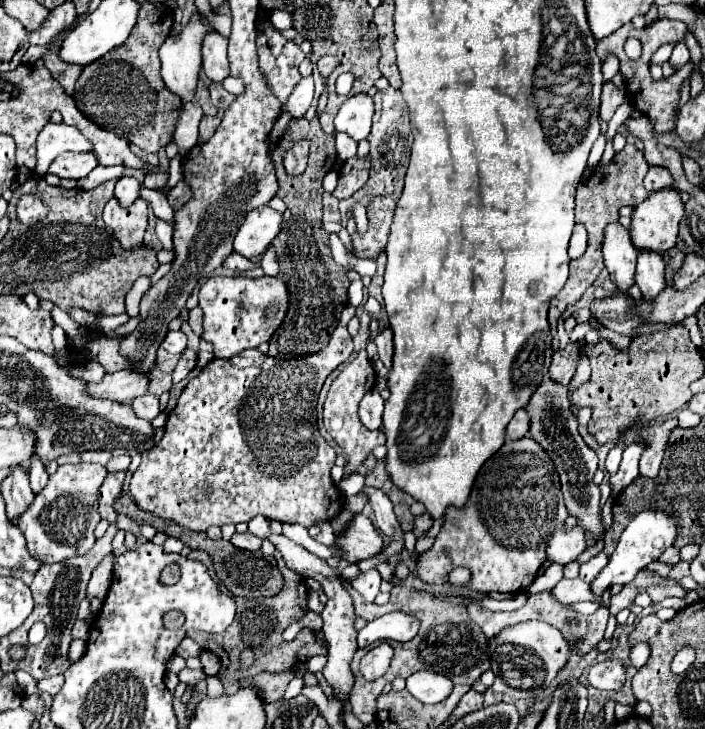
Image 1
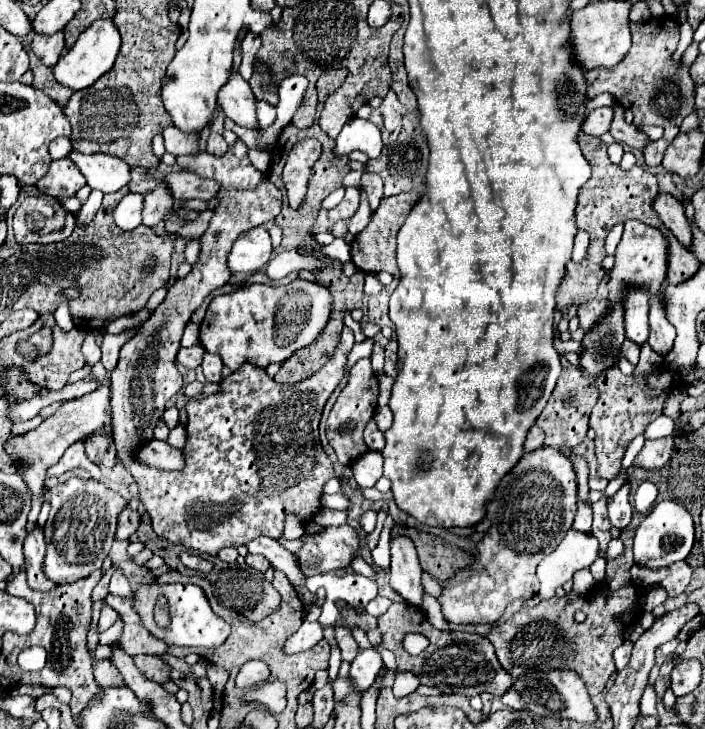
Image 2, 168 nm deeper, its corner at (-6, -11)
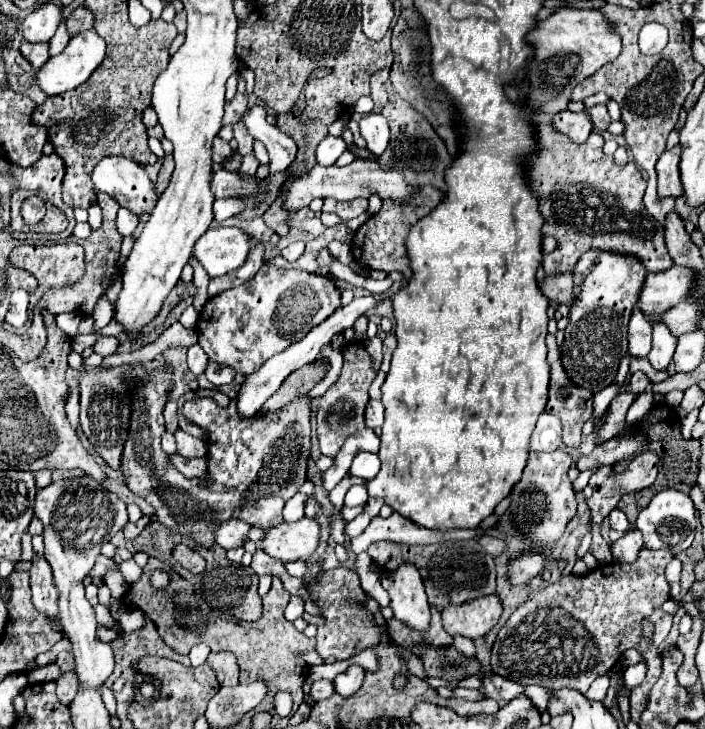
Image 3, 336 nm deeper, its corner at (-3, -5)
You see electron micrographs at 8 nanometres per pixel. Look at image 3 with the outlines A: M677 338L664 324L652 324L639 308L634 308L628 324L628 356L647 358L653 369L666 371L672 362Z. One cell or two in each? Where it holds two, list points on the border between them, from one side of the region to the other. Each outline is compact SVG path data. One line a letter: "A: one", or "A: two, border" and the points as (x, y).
A: two, border (652, 324), (651, 347), (647, 357)

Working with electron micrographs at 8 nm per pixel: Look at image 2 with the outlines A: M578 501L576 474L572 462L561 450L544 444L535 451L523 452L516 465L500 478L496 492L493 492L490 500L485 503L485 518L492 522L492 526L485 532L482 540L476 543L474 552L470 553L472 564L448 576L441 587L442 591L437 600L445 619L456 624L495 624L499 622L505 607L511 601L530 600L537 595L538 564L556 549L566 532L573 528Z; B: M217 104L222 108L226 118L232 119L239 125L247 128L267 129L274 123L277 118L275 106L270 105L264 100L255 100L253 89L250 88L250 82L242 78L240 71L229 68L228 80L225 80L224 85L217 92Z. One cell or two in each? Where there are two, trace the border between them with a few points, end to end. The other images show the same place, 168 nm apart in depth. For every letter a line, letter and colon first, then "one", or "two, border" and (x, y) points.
A: one
B: two, border (255, 100), (255, 114), (259, 127)

